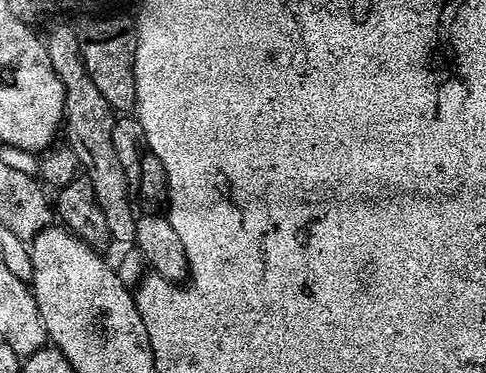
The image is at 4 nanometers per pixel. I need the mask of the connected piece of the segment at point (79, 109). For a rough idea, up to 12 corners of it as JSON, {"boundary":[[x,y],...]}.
{"boundary":[[79,30],[48,36],[66,92],[65,144],[114,245],[135,244],[132,190],[115,110],[90,81]]}

